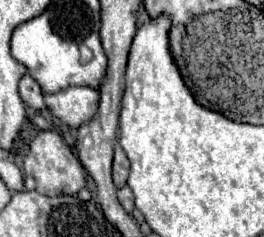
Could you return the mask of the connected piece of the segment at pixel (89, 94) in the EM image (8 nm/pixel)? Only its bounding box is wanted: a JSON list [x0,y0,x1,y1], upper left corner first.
[44,86,100,128]

